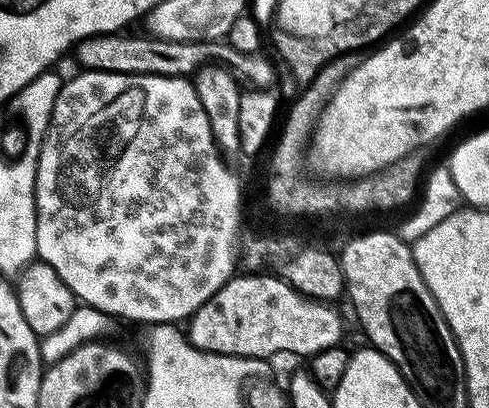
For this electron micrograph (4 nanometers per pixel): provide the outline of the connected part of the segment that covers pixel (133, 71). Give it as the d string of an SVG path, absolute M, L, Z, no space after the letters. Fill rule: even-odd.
M112 33L109 35L90 35L89 38L76 43L73 56L85 71L104 71L105 73L121 73L122 75L164 75L165 77L191 77L204 64L222 65L235 77L251 89L274 88L275 71L267 59L262 59L262 54L246 55L223 41L213 43L182 43L181 41L165 41L154 38L146 33L140 35L127 35L128 33Z

